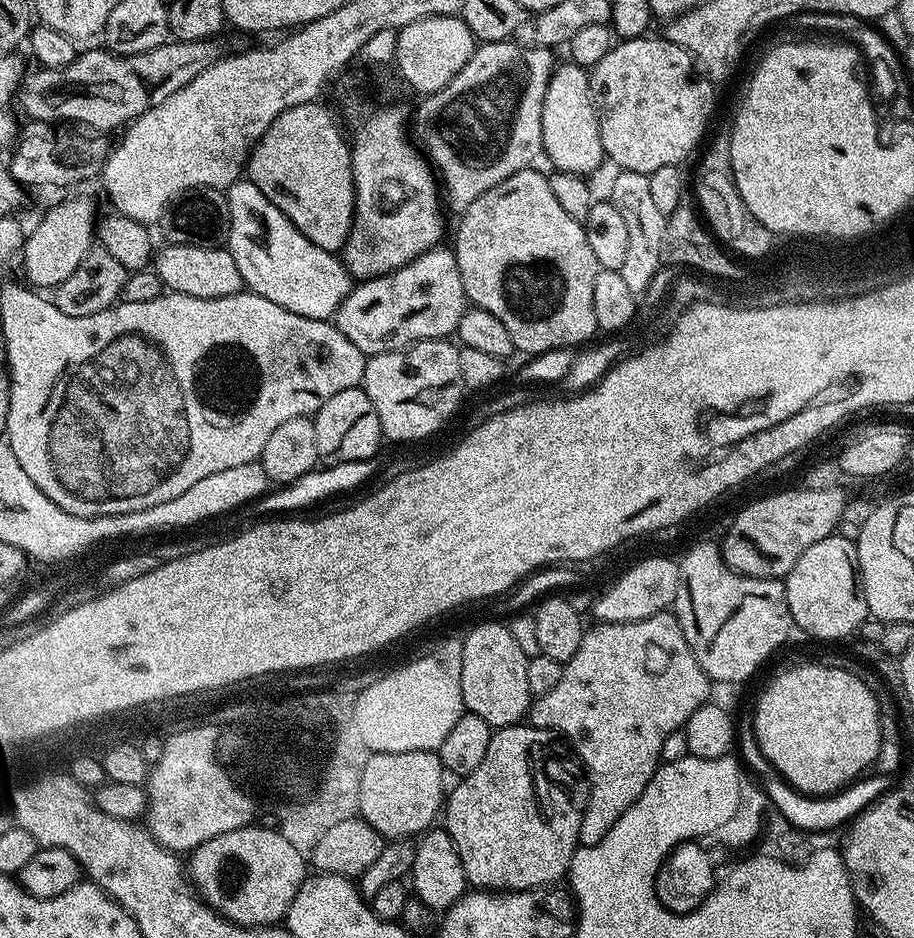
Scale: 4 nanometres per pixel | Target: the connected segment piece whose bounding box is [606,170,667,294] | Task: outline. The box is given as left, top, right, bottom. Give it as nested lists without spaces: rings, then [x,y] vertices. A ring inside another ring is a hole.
[[[623,170],[617,171],[615,174],[617,176],[612,180],[612,189],[606,192],[606,196],[611,200],[612,205],[622,213],[622,218],[628,227],[628,248],[619,272],[631,292],[644,294],[650,286],[650,280],[654,278],[655,272],[662,265],[659,254],[665,237],[667,217],[662,214],[662,210],[658,210],[657,204],[652,201],[650,178],[646,174]]]

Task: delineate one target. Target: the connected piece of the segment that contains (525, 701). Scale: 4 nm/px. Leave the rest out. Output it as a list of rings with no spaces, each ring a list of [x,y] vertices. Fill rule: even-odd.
[[[507,623],[501,624],[476,624],[469,630],[465,636],[462,636],[462,698],[464,699],[464,707],[469,712],[478,714],[478,718],[482,718],[482,722],[486,722],[493,730],[497,728],[509,728],[512,724],[519,724],[529,715],[530,705],[534,697],[530,694],[530,686],[526,675],[526,666],[528,665],[529,657],[522,654],[522,650],[518,647],[518,642],[514,642],[514,634],[510,634]]]

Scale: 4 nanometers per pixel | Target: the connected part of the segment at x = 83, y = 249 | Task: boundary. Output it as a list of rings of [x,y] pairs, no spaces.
[[[76,196],[73,200],[64,200],[56,204],[36,224],[36,229],[29,231],[24,237],[24,272],[28,275],[27,283],[37,289],[55,289],[56,285],[66,282],[74,270],[78,270],[78,262],[86,258],[86,254],[94,247],[94,237],[98,232],[98,215],[96,208],[84,196]]]

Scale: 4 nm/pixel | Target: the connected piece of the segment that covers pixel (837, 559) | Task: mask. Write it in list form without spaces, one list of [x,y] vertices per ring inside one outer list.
[[[839,534],[822,538],[822,542],[814,542],[810,550],[802,553],[798,562],[794,562],[794,566],[789,570],[783,586],[793,625],[816,640],[844,640],[851,632],[852,635],[859,633],[860,627],[869,619],[868,603],[864,597],[860,570],[856,562],[856,545]]]

